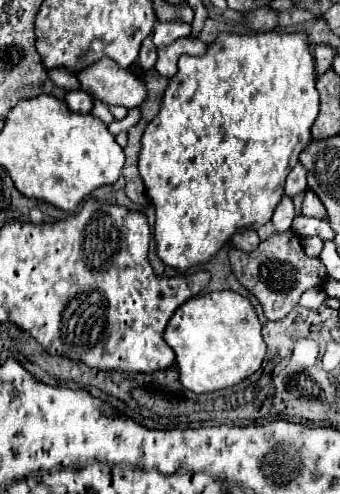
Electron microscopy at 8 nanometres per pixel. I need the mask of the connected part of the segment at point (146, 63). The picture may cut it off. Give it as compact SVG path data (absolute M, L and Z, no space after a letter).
M145 38L141 52L139 52L139 66L147 72L151 66L155 66L155 60L157 60L157 48L153 46L151 38Z

